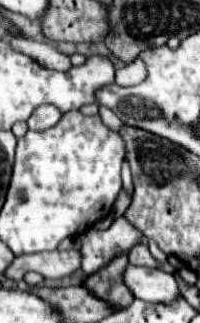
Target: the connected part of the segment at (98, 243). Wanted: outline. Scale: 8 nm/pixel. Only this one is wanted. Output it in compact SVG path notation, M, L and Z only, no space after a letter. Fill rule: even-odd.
M124 216L116 218L108 230L90 228L80 236L82 242L82 270L86 274L94 274L104 268L110 260L128 252L134 244L138 244L140 232L126 222Z

